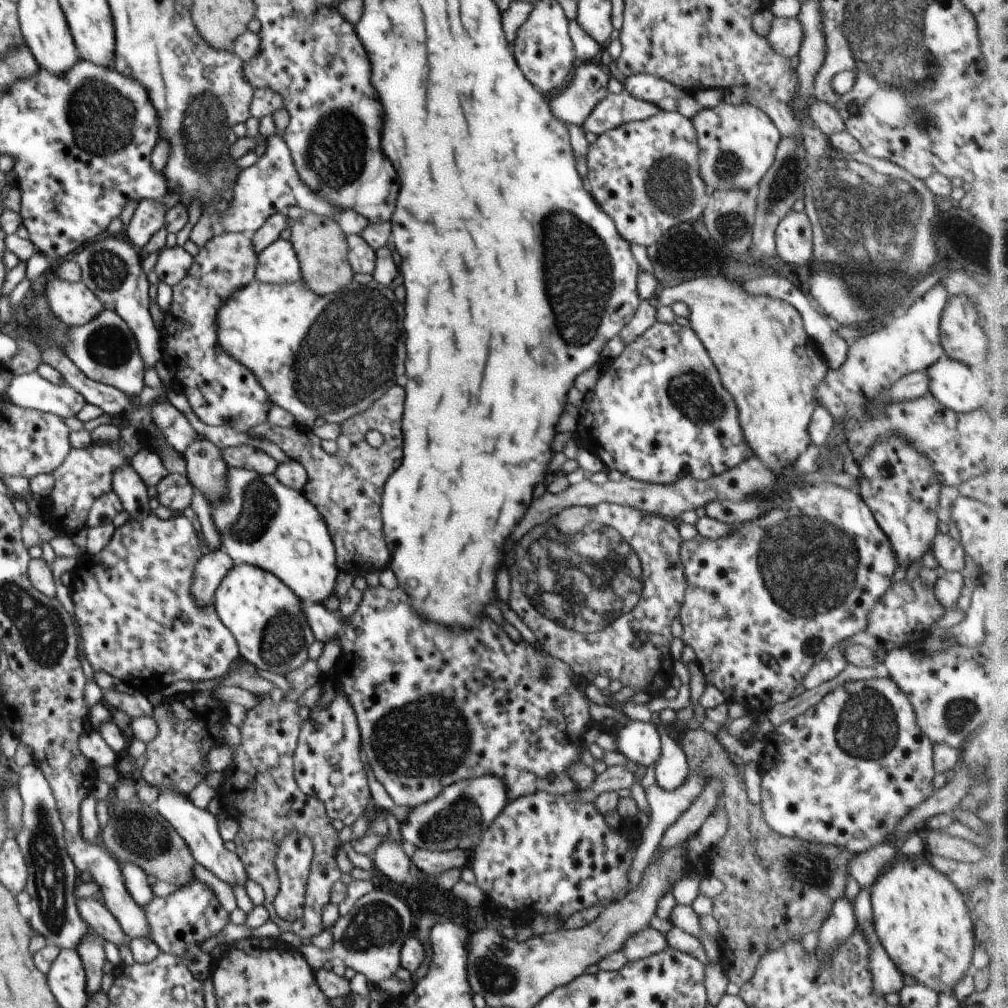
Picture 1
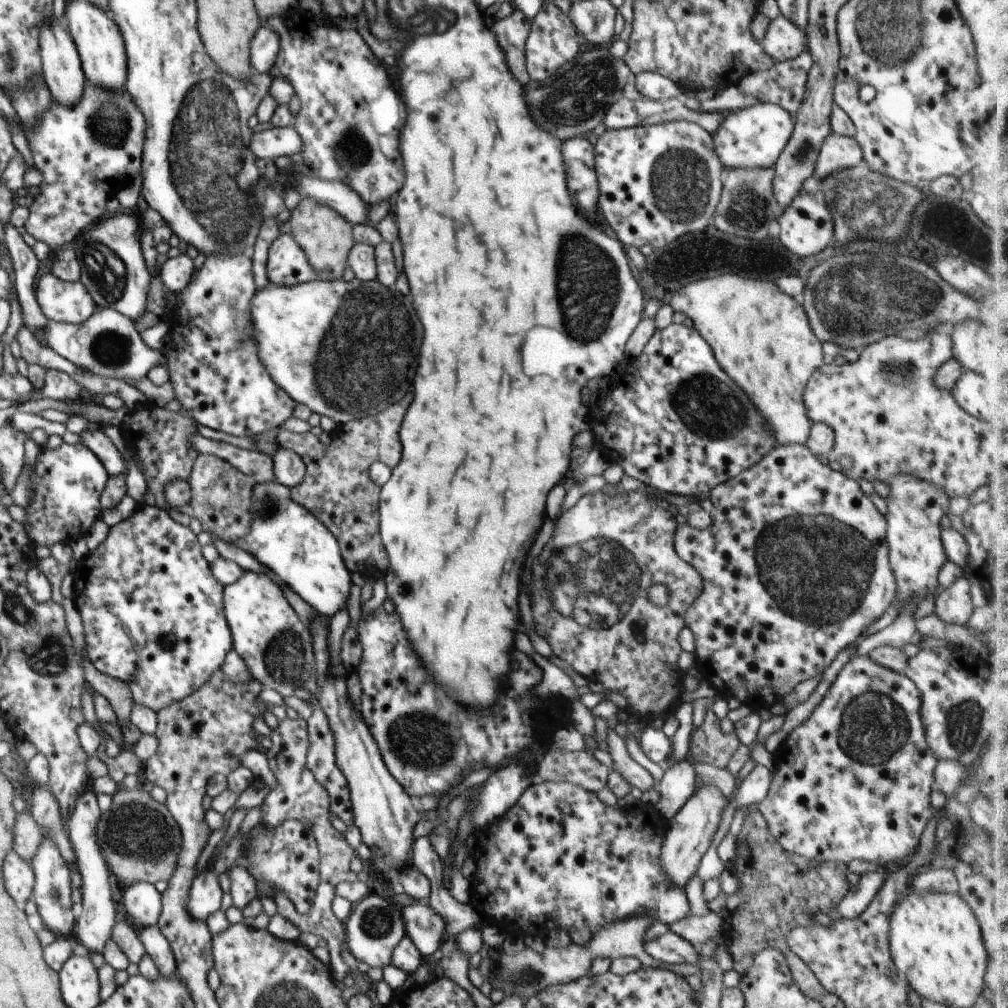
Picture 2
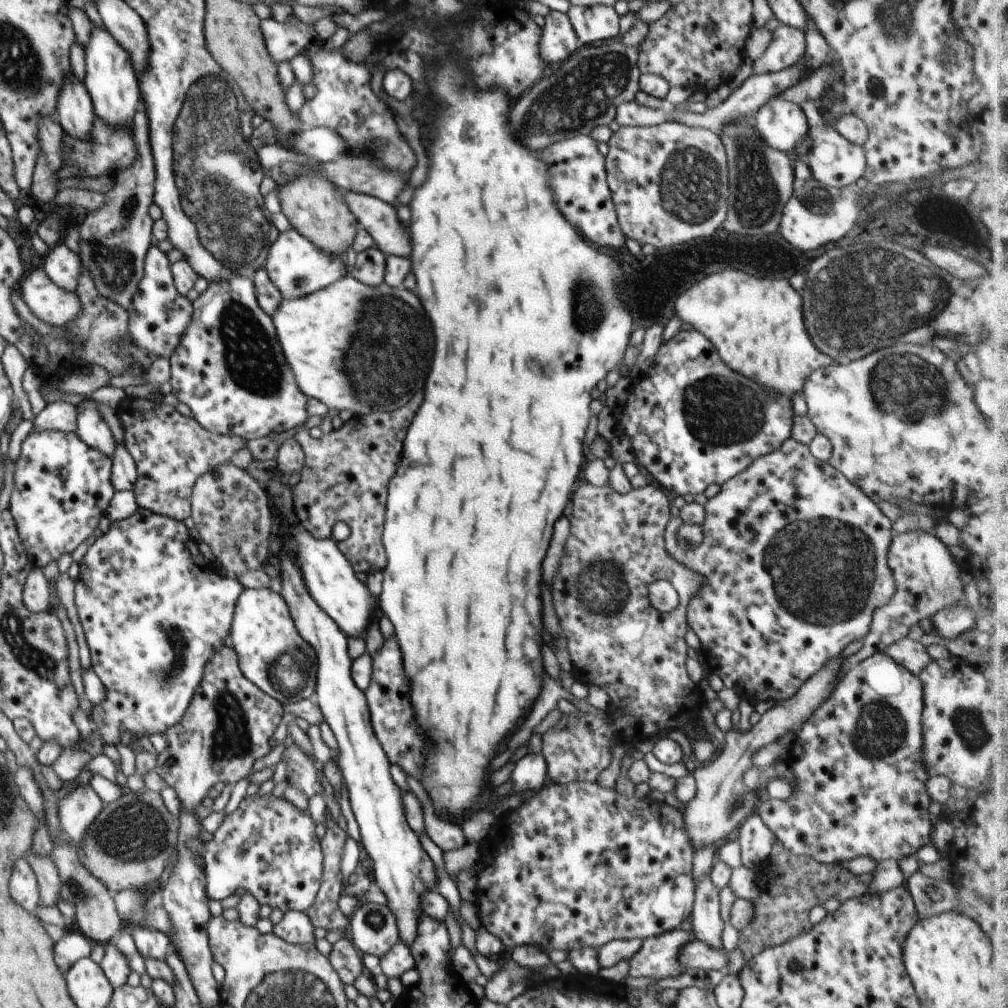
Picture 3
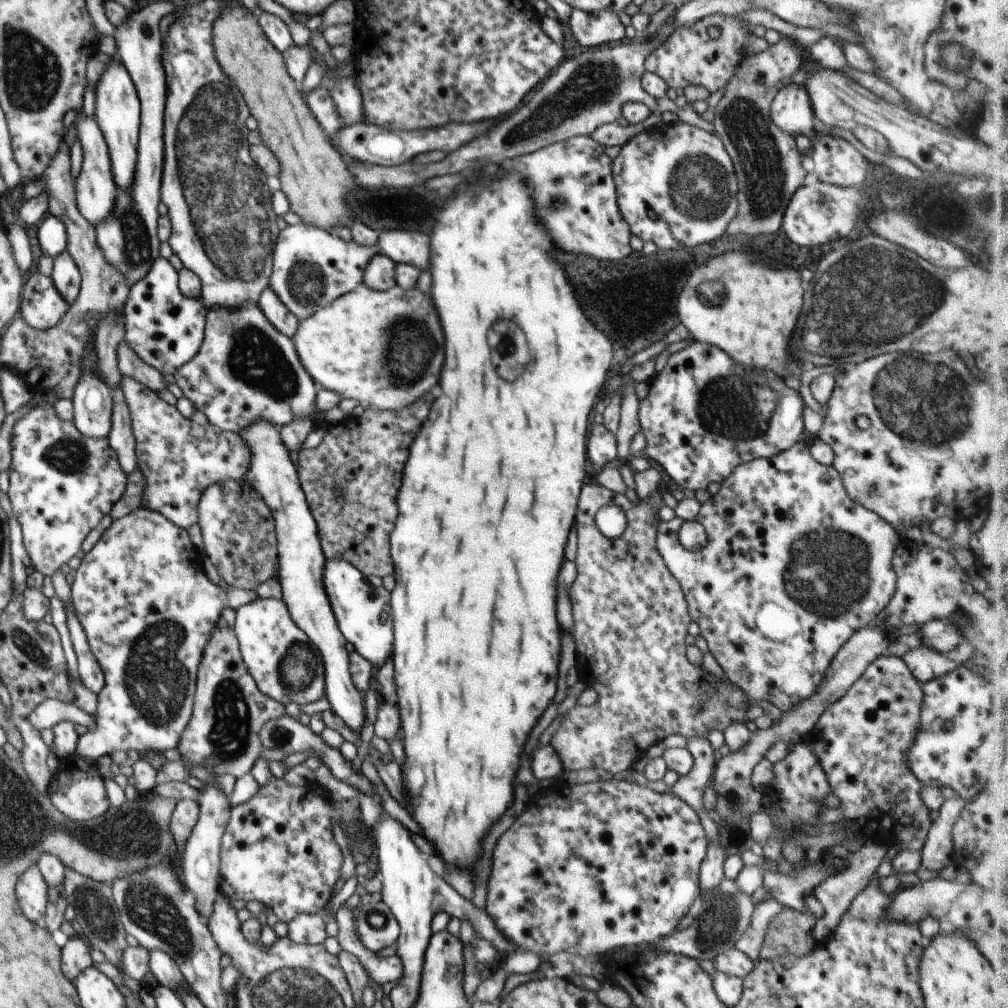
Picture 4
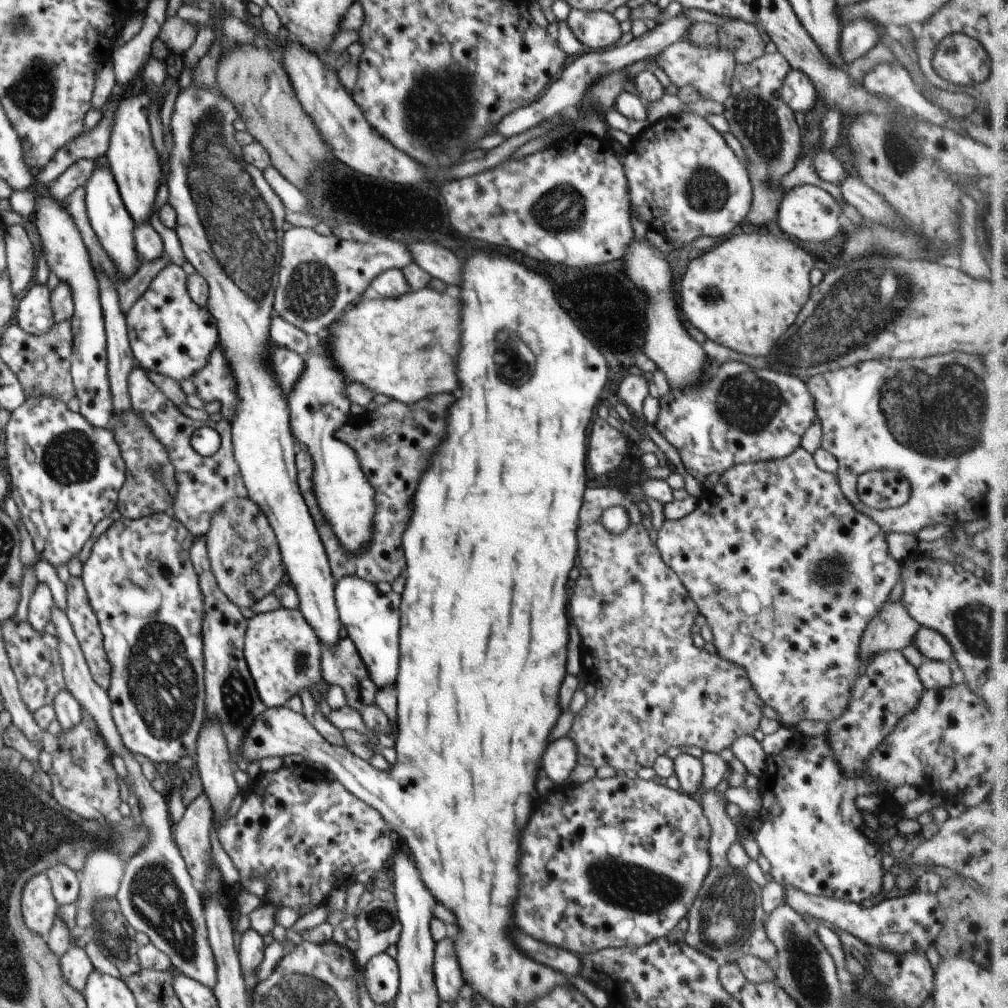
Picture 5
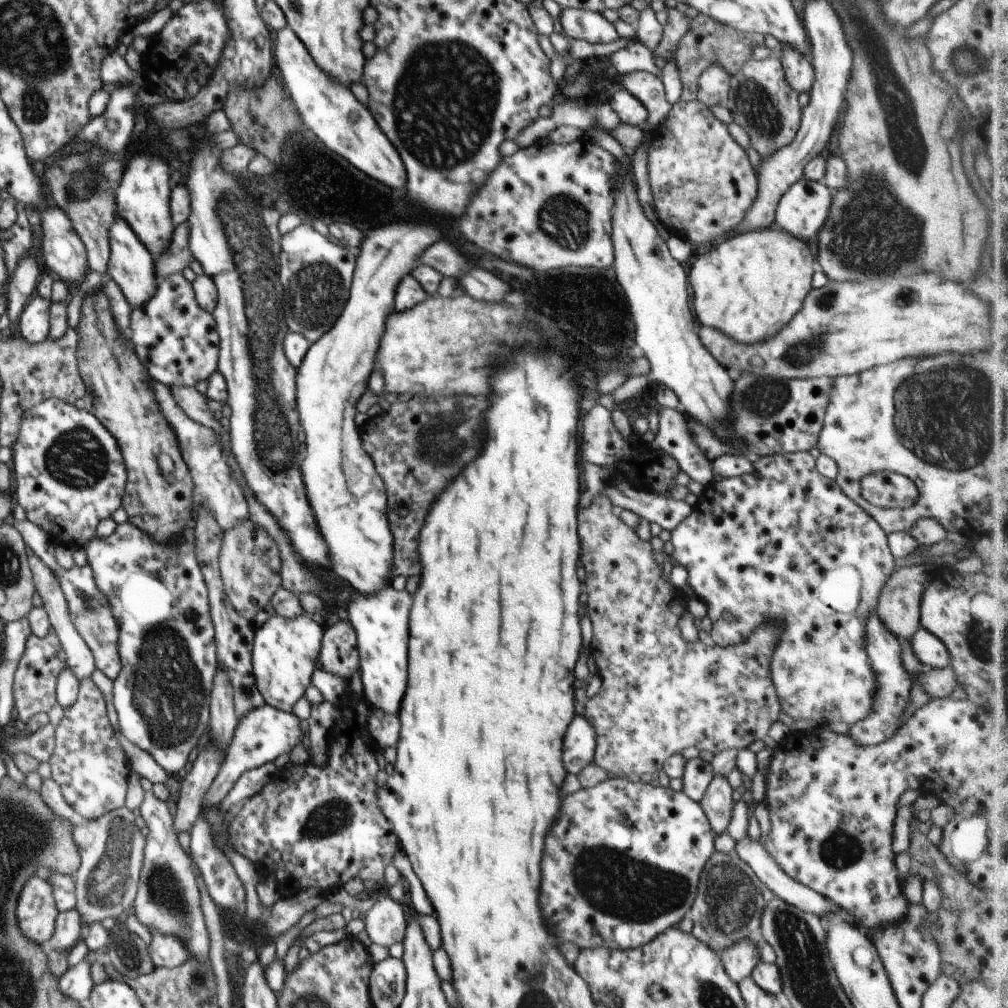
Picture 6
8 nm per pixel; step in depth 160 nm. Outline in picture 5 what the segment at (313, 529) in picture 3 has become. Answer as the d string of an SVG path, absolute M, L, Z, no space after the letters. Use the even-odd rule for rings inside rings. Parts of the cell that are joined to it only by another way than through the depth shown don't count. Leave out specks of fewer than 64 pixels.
M454 394L430 396L426 400L419 400L408 406L402 402L390 401L384 405L373 406L362 414L350 416L346 424L336 430L334 436L340 442L346 442L356 452L360 460L360 468L368 478L368 484L372 484L376 492L374 496L376 512L372 518L372 540L368 548L356 556L346 552L340 546L332 526L328 524L328 520L324 518L318 506L318 500L314 494L314 482L312 482L314 464L310 453L300 451L296 454L298 487L318 528L335 580L340 580L342 576L358 576L374 585L377 585L378 582L392 583L406 570L402 534L412 516L412 498L420 482L420 476L428 468L428 460L432 460L442 438L446 438L444 434L446 432L446 408L450 408L454 402L456 402Z

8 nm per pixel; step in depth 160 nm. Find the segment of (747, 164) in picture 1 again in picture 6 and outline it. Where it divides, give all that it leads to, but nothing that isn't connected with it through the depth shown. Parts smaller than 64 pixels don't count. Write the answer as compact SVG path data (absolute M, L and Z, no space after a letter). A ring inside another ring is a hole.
M784 45L778 59L785 70L786 80L796 92L810 92L815 70L809 57L804 56L798 49Z

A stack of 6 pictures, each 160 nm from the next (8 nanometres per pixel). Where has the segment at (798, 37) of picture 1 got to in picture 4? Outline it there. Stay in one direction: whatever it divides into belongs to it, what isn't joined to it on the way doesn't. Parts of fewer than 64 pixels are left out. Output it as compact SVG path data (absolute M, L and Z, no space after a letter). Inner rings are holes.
M782 37L775 45L769 45L758 55L744 56L736 67L735 74L728 80L723 99L715 108L715 120L712 122L716 134L722 139L724 148L729 152L738 179L739 207L737 215L730 221L726 232L729 236L745 235L748 238L758 234L769 235L782 231L783 216L792 195L801 187L806 171L803 167L802 153L796 147L795 138L774 124L771 119L771 104L781 84L790 80L791 76L801 67L804 48L790 38Z

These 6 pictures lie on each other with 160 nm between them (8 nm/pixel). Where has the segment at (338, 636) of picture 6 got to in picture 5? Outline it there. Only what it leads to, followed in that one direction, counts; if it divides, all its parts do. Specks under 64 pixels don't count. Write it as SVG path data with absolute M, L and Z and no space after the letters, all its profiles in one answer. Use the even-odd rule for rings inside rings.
M348 636L330 646L322 645L322 676L326 683L339 685L346 694L347 705L362 714L366 706L375 703L378 691L368 674L368 668L358 655Z

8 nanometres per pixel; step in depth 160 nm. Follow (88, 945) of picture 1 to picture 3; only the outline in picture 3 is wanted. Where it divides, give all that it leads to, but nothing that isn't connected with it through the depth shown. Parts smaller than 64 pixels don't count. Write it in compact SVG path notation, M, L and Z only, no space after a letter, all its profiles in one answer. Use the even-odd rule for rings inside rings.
M90 785L75 787L66 797L57 800L61 829L77 844L105 807L104 802Z

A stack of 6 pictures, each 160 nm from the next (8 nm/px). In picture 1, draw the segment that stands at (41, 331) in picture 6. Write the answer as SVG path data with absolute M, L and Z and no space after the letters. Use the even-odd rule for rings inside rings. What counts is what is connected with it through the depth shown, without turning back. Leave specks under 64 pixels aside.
M52 280L46 286L45 298L56 318L68 326L84 325L104 312L102 300L96 297L81 281Z

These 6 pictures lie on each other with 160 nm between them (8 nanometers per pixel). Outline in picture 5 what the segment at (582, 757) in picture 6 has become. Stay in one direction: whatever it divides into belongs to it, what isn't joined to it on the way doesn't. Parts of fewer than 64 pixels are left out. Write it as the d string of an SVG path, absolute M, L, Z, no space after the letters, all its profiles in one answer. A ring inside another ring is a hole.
M558 738L544 752L542 768L554 784L565 784L570 772L578 765L578 750L572 738Z

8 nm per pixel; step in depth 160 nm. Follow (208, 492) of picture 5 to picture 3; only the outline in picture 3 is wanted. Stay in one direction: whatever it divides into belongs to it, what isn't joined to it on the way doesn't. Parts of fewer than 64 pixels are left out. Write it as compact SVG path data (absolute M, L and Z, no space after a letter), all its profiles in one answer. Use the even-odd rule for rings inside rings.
M127 397L118 404L115 413L125 432L123 444L131 452L137 466L137 479L133 488L137 504L156 514L183 522L191 516L192 491L200 476L212 471L218 465L228 463L246 471L247 466L254 460L246 439L236 435L220 435L210 432L207 428L200 426L196 419L182 415L172 405Z

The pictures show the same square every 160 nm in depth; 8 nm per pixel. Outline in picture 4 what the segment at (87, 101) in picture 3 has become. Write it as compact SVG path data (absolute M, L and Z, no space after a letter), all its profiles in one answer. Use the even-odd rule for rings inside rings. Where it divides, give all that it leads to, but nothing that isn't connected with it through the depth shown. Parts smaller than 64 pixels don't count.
M78 110L74 124L76 125L77 139L83 146L81 171L75 178L75 199L80 214L96 228L113 215L117 197L117 184L112 176L109 148L94 117L85 117L81 110Z

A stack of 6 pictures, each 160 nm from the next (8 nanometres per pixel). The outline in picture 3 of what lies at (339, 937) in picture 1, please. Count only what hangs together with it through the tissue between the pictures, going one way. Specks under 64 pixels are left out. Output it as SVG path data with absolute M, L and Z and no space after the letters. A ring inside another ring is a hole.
M358 905L351 916L349 936L360 954L385 955L399 941L396 917L388 905Z

